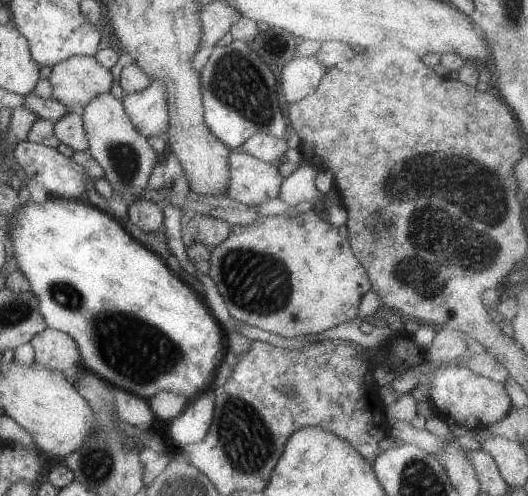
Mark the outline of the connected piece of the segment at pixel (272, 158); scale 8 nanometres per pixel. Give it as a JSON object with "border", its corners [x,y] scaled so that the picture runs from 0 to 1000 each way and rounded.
{"border":[[[487,268],[479,270],[458,294],[447,300],[502,329],[527,329],[536,323],[544,302],[536,278]]]}

